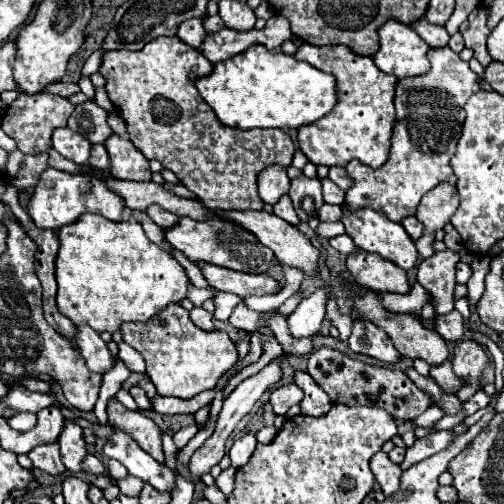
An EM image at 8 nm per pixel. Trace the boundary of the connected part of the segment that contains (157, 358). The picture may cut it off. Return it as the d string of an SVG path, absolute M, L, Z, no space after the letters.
M170 304L170 308L160 310L152 320L144 324L124 322L120 332L122 340L144 356L146 372L160 396L192 398L204 390L210 390L216 386L218 378L238 360L236 346L228 334L218 330L200 330L190 320L188 310L178 304Z

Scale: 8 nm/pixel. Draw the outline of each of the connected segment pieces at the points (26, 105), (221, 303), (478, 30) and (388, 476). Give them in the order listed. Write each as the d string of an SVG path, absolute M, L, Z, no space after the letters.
M38 92L36 96L28 96L28 94L20 94L2 114L2 130L16 140L18 150L24 154L40 154L46 152L52 144L50 144L50 136L56 128L66 126L68 116L72 114L74 106L62 98L62 96L54 96L54 94L46 94L46 92Z
M218 290L214 292L212 300L214 300L214 306L216 306L214 316L216 316L218 320L228 320L228 318L230 318L230 314L232 314L232 310L234 310L234 306L236 306L238 302L242 302L242 300L240 300L240 298L236 298L234 294L218 292Z
M480 6L468 16L470 26L466 28L466 32L462 32L464 42L468 48L474 50L474 58L482 64L488 66L492 62L492 56L488 56L488 48L486 48L486 38L488 38L488 26L486 26L486 14L480 10Z
M376 452L370 460L370 468L372 474L376 478L376 482L380 484L382 492L386 496L392 496L396 490L400 490L400 476L402 476L402 468L398 464L394 464L384 452Z

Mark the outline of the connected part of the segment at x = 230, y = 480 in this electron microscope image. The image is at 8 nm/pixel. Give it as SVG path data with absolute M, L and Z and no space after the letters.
M224 470L218 478L216 478L216 486L228 496L230 492L232 492L232 488L234 488L234 474L236 474L236 470Z

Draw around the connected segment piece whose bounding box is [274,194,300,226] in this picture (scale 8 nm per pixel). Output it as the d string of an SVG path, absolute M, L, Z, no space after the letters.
M284 194L284 196L274 204L274 214L280 216L282 220L294 224L294 226L298 226L298 222L300 222L298 216L296 216L296 212L294 212L294 208L292 208L292 200L290 200L288 194Z

